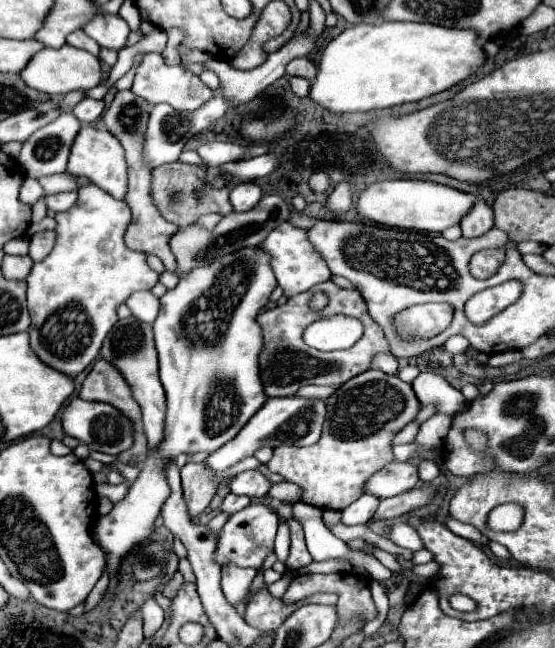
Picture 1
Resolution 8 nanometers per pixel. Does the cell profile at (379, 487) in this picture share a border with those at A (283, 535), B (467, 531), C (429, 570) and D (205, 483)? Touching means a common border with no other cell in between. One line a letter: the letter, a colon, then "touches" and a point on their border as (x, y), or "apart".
A: apart
B: apart
C: apart
D: apart

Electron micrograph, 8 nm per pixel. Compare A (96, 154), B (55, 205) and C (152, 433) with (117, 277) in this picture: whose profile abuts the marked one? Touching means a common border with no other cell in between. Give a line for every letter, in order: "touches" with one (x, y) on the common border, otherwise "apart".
A: touches (105, 190)
B: touches (71, 206)
C: touches (106, 335)

